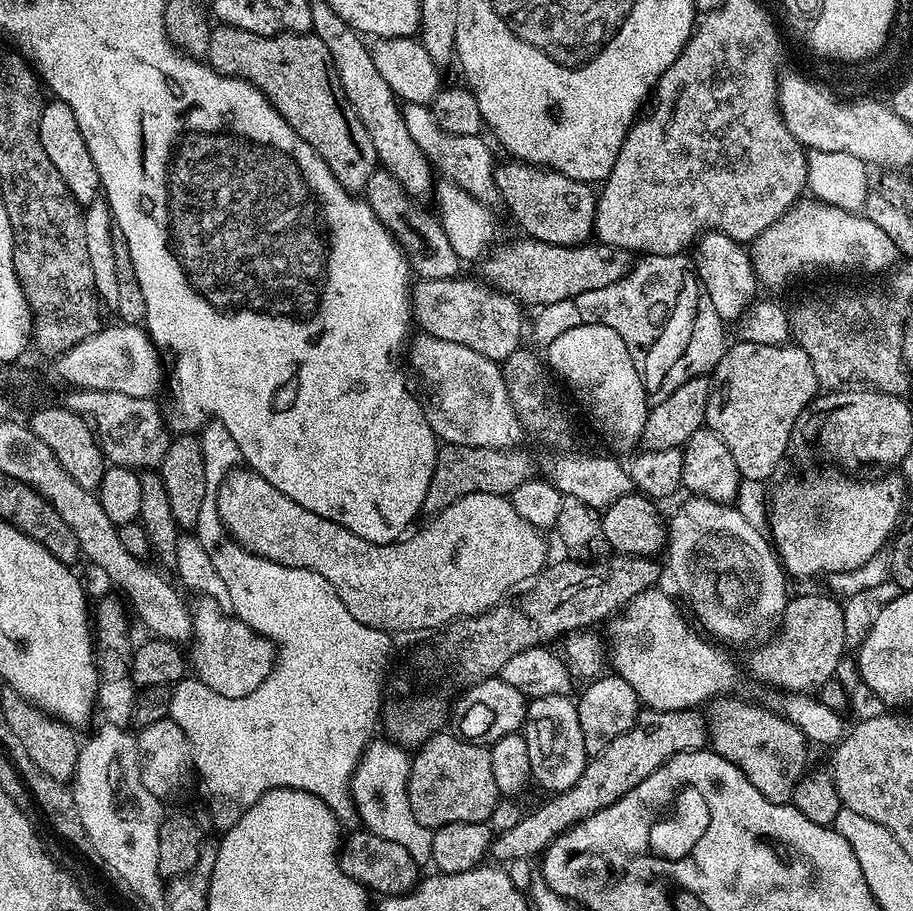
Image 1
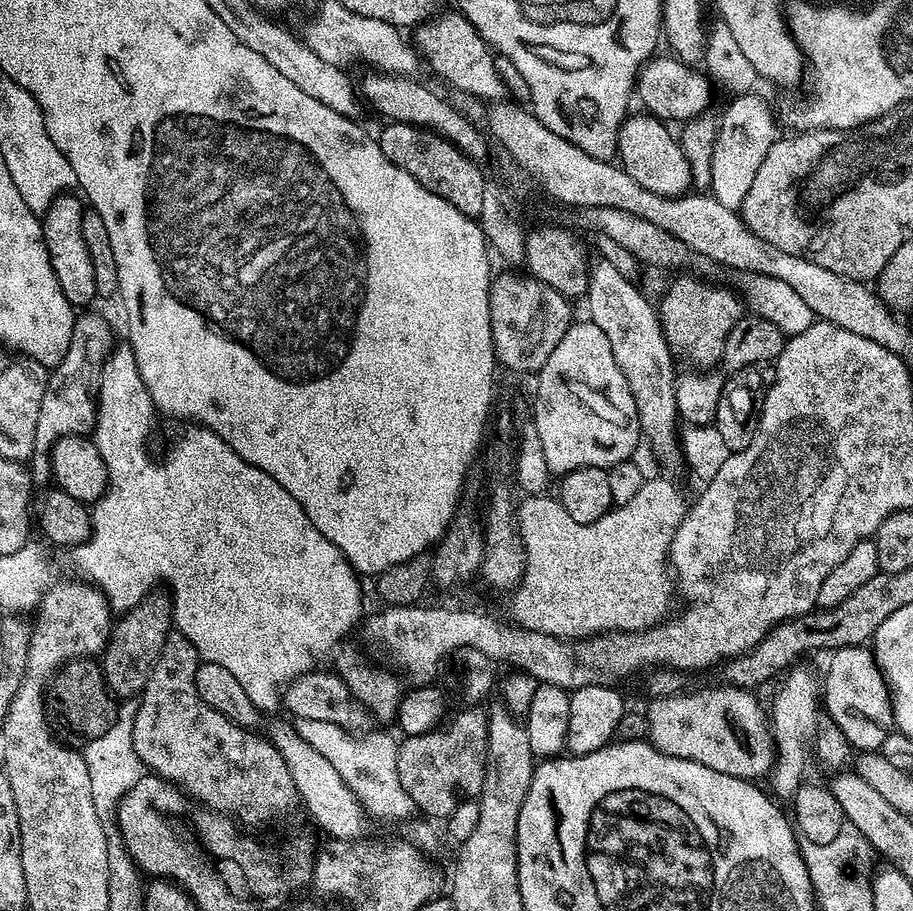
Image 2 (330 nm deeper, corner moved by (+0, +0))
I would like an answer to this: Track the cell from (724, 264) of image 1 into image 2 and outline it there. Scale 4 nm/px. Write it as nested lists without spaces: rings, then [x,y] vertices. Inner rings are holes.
[[[651,114],[644,116],[632,116],[620,128],[620,158],[619,163],[624,168],[626,174],[634,178],[638,185],[644,186],[646,190],[653,191],[660,196],[677,197],[683,196],[693,185],[691,176],[691,166],[681,148],[681,141],[674,135],[667,123],[657,119]]]

